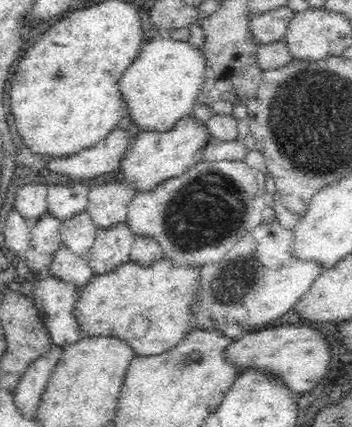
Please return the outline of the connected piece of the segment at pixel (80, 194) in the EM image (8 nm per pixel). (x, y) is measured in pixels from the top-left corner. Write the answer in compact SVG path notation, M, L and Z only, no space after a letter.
M76 183L73 187L68 185L47 186L47 211L58 221L66 221L72 217L85 213L89 187Z

